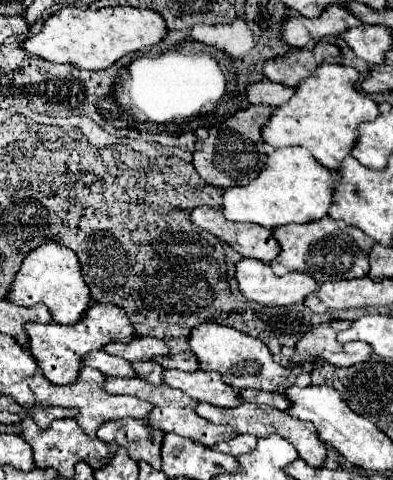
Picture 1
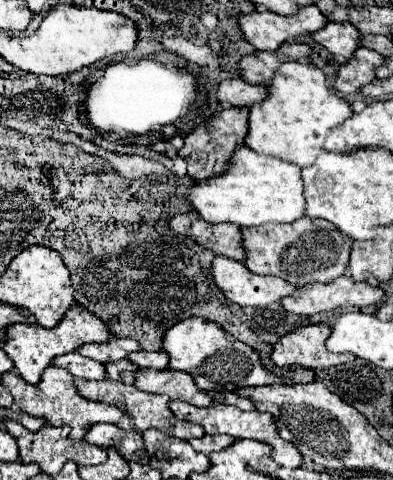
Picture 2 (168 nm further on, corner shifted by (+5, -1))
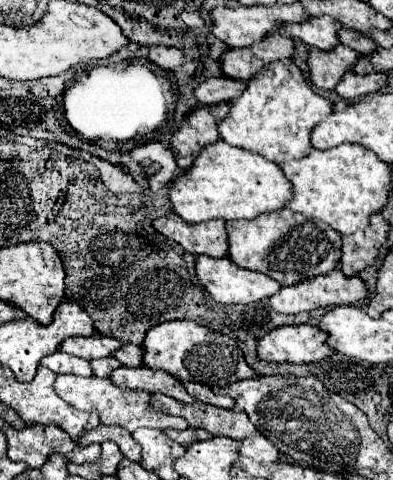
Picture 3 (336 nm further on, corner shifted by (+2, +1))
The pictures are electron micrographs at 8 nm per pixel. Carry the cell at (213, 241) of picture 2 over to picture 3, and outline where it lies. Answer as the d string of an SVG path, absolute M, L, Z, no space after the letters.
M175 213L167 217L155 219L153 227L165 237L177 241L185 251L209 257L227 257L229 253L229 237L225 229L225 221L203 221L203 223L187 223Z

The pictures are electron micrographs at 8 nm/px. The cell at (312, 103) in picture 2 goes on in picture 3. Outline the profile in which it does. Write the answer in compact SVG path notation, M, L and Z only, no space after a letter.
M291 59L267 65L247 83L243 95L231 101L229 107L229 115L219 123L221 139L235 147L253 151L273 163L307 157L313 149L313 127L333 111L333 103L311 89L303 71Z

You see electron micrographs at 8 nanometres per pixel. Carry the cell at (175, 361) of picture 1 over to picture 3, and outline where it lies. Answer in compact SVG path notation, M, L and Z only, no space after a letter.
M123 345L123 349L115 351L113 357L117 357L127 367L141 367L143 363L143 347L141 345Z

